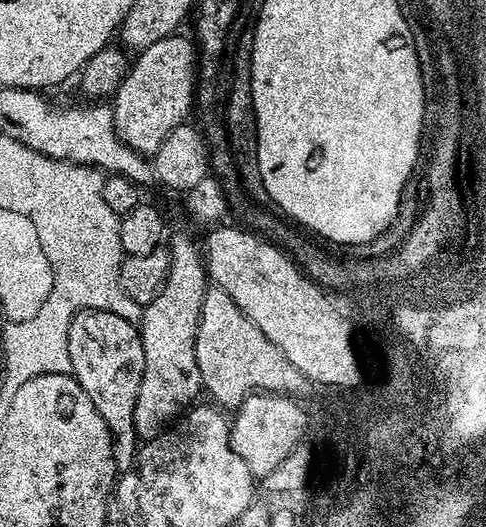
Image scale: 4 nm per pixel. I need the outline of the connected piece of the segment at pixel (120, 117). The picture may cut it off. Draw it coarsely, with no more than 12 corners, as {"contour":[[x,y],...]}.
{"contour":[[141,50],[112,99],[115,131],[153,156],[195,100],[198,50]]}

